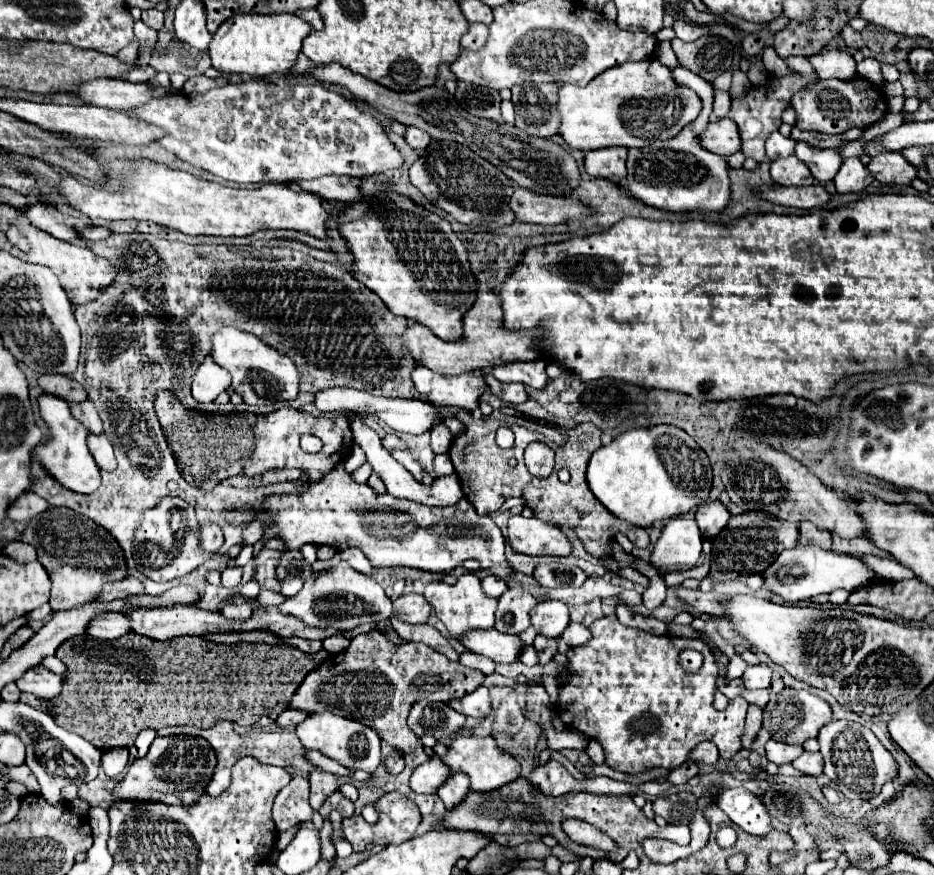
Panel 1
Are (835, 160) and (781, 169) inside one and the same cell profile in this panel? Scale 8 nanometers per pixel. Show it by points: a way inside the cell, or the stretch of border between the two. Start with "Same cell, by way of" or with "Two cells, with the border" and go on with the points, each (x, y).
Two cells, with the border (793, 155), (797, 156), (800, 160), (803, 160), (808, 165), (808, 168), (810, 169), (812, 176), (814, 176), (814, 178), (817, 180), (817, 183)

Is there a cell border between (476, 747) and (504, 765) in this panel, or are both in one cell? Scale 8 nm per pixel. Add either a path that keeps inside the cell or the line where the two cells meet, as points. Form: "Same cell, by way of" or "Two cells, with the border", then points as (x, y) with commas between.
Same cell, by way of (489, 761)

